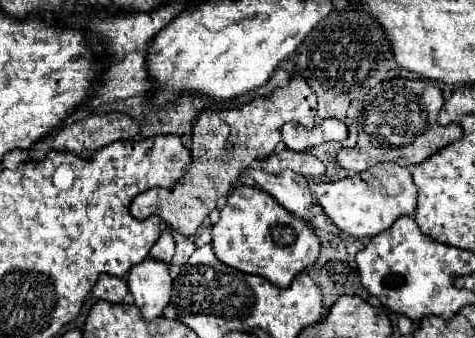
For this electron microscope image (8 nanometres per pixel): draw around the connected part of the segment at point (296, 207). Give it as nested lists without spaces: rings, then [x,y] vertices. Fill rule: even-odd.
[[[248,168],[240,182],[246,186],[256,186],[272,194],[286,210],[290,210],[298,218],[308,218],[308,208],[312,206],[312,194],[304,176],[286,170],[282,174],[270,174],[264,170]]]

